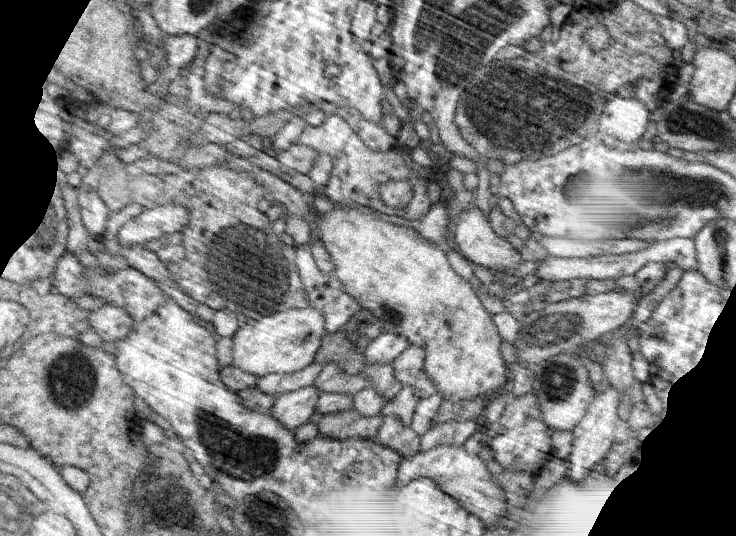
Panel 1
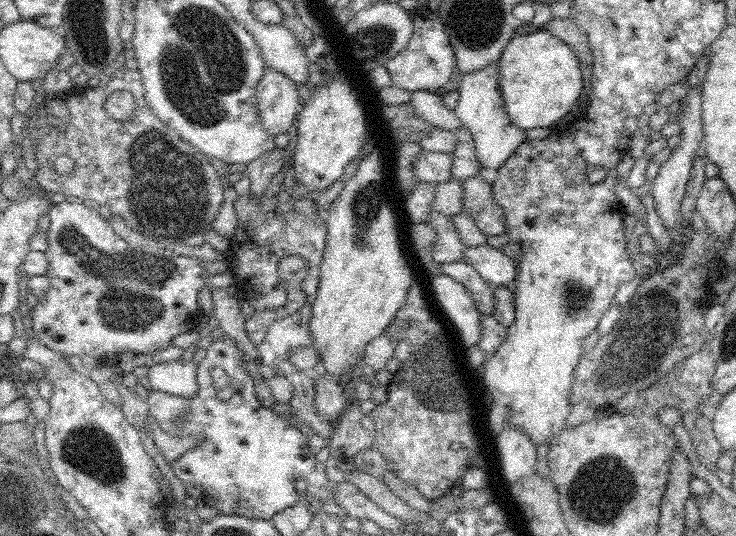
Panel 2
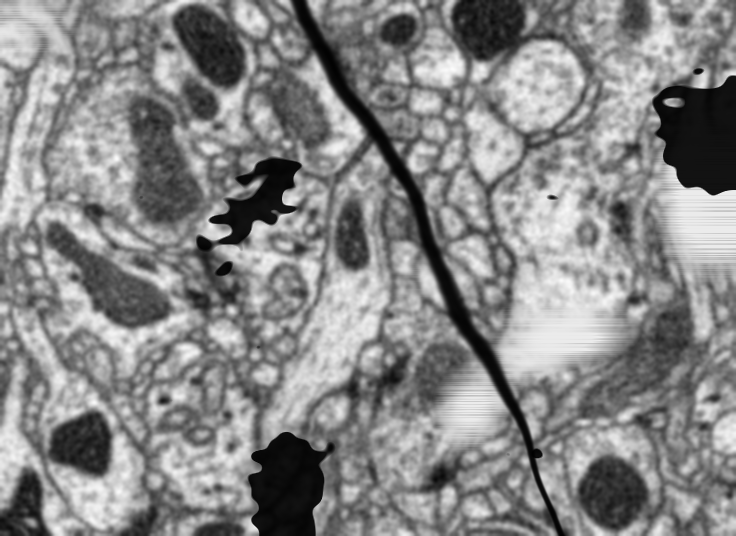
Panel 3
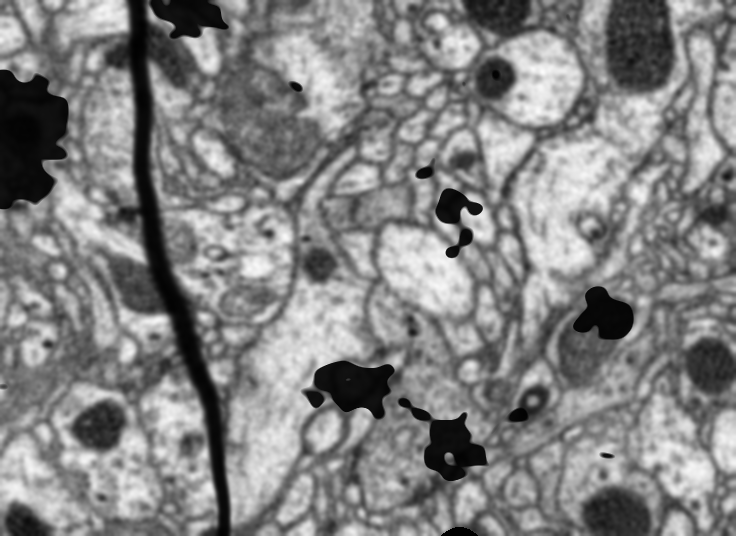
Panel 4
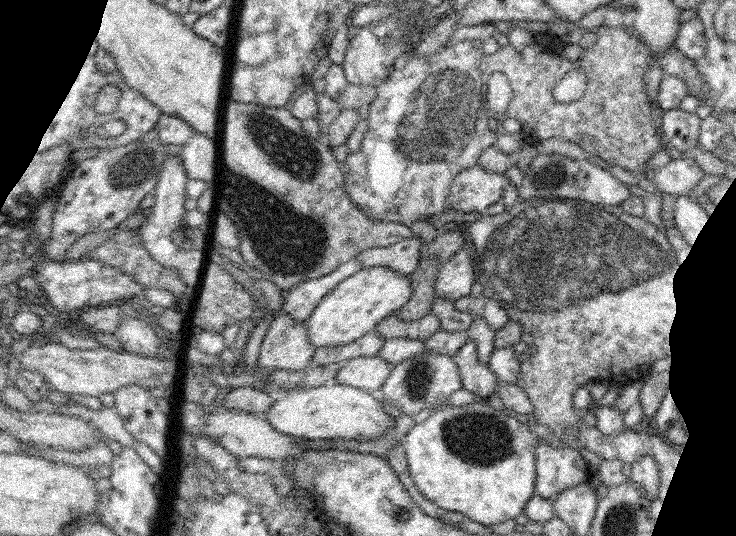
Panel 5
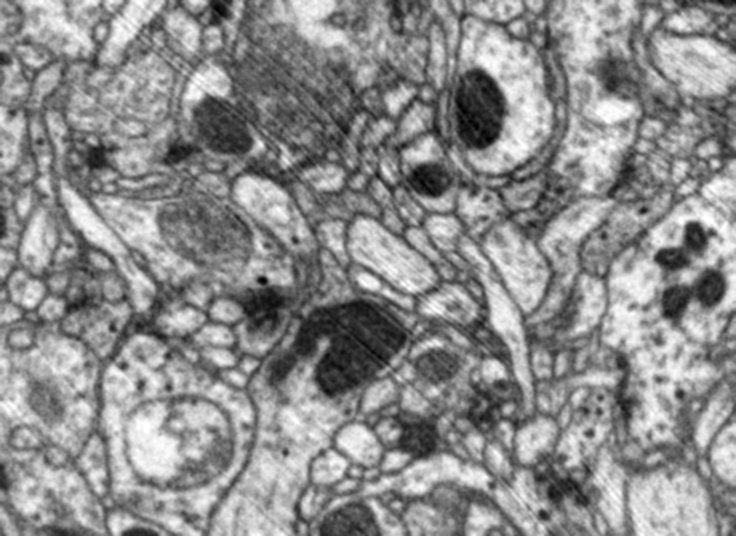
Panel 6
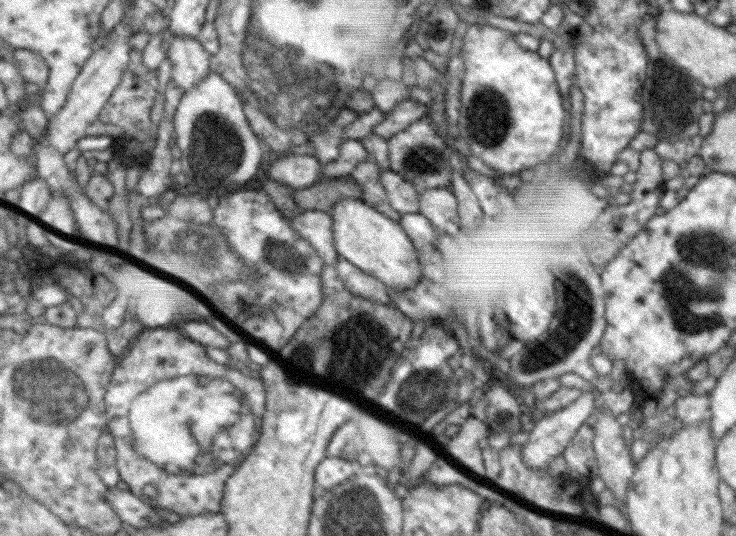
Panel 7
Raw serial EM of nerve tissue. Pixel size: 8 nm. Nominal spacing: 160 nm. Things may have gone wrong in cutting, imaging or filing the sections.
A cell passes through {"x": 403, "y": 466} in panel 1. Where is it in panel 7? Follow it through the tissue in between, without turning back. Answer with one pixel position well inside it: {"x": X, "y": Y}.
{"x": 528, "y": 293}

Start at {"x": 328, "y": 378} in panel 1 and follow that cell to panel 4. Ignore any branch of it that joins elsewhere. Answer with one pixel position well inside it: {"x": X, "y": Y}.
{"x": 424, "y": 185}

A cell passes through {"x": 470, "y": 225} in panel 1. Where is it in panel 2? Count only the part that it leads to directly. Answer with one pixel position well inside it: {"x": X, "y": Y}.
{"x": 334, "y": 128}

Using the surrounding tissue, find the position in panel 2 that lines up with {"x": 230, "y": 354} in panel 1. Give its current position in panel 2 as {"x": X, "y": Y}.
{"x": 485, "y": 359}

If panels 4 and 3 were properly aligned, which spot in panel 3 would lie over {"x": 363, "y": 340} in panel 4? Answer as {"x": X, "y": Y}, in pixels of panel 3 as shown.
{"x": 383, "y": 334}

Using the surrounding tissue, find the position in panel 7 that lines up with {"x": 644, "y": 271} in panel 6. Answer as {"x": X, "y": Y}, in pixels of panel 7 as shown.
{"x": 637, "y": 283}

